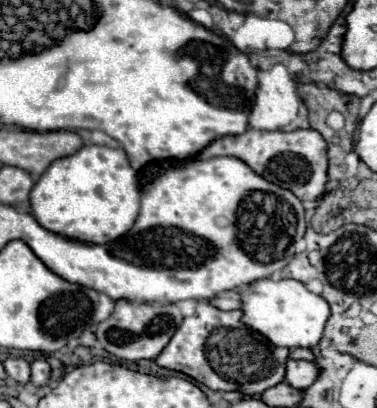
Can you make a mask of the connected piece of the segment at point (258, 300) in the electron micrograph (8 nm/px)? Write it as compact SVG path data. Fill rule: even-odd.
M256 280L244 288L240 302L244 324L272 340L272 344L286 348L314 348L320 342L324 324L330 316L328 302L322 296L306 290L306 286L298 280Z

